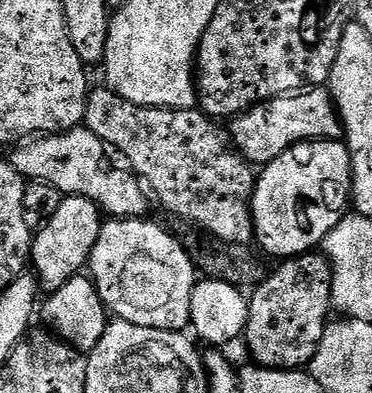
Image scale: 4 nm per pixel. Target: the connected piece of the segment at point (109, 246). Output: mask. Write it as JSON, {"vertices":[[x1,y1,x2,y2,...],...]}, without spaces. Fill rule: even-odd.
{"vertices":[[151,219,104,220,91,252,89,276,104,305,118,320,154,329,188,328,191,293,197,284,191,257,173,234,154,225]]}

